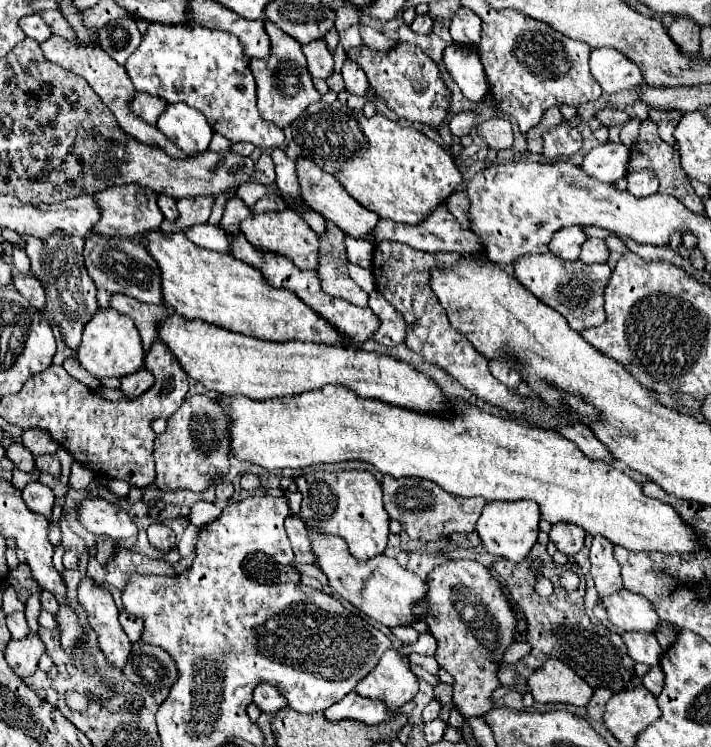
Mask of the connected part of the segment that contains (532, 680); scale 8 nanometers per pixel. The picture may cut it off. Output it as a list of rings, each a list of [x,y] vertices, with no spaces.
[[[549,658],[549,662],[529,676],[529,690],[537,702],[563,702],[573,706],[587,706],[593,694],[593,688],[583,678],[555,658]]]

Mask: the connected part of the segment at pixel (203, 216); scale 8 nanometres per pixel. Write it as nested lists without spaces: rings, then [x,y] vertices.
[[[195,196],[195,198],[181,198],[179,200],[179,218],[175,222],[163,222],[159,230],[163,232],[181,232],[189,226],[203,224],[211,216],[211,206],[215,198]]]

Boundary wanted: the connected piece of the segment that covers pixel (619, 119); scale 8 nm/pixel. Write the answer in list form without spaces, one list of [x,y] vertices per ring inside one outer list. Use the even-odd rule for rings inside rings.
[[[609,108],[597,112],[597,118],[599,118],[607,128],[609,128],[609,126],[617,126],[617,124],[625,124],[625,122],[629,120],[629,116],[627,116],[623,110],[609,110]]]

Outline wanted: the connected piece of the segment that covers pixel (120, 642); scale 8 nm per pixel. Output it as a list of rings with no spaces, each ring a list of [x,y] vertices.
[[[83,576],[79,584],[79,602],[89,614],[89,624],[99,636],[99,648],[111,664],[123,668],[131,652],[131,642],[119,624],[119,608],[105,586]]]

